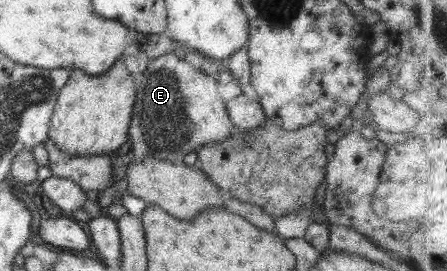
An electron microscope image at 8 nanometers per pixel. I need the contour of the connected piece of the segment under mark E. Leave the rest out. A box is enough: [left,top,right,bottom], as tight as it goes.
[129,53,235,163]

